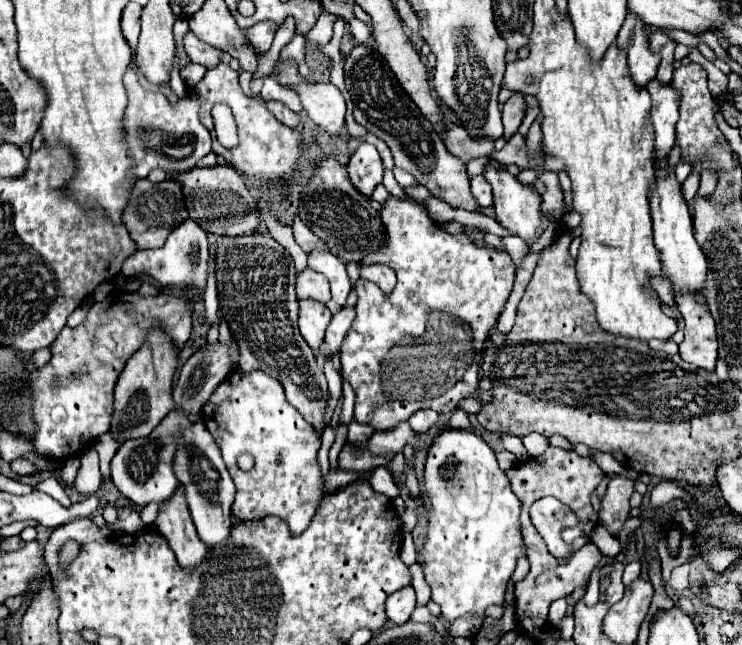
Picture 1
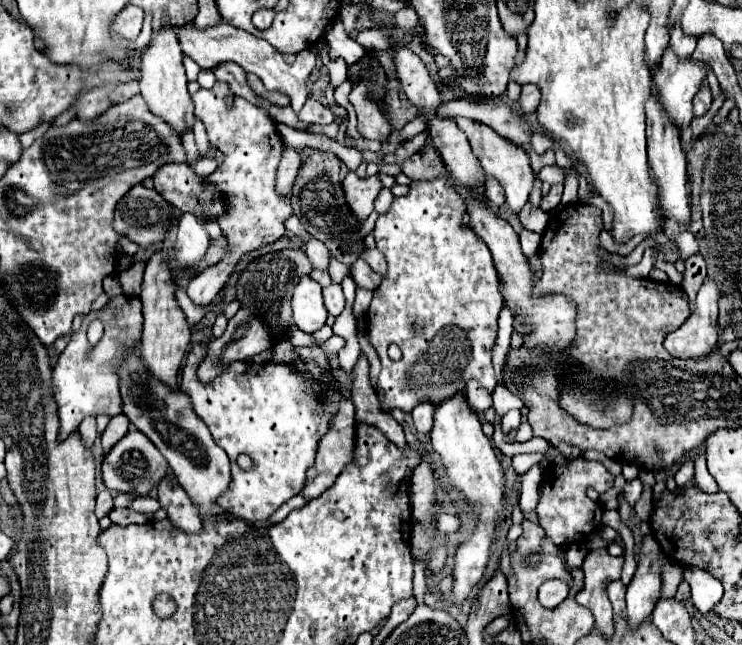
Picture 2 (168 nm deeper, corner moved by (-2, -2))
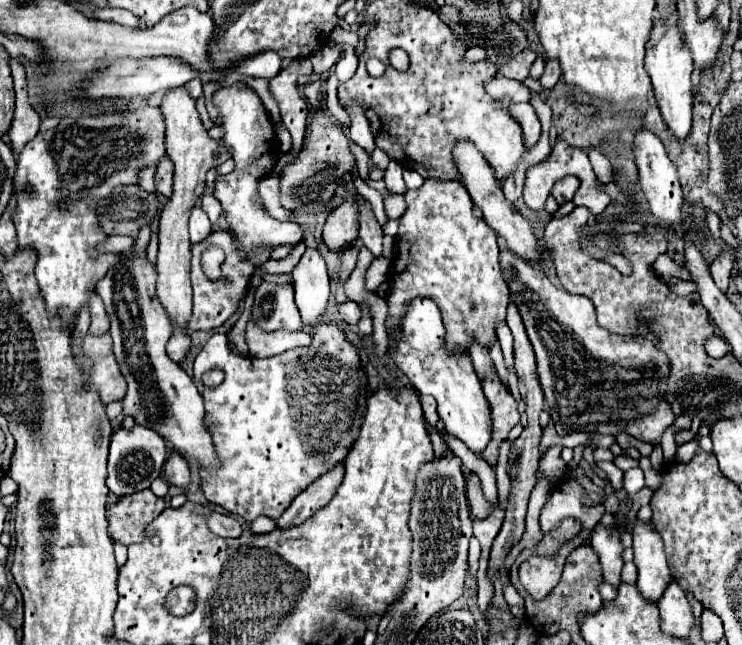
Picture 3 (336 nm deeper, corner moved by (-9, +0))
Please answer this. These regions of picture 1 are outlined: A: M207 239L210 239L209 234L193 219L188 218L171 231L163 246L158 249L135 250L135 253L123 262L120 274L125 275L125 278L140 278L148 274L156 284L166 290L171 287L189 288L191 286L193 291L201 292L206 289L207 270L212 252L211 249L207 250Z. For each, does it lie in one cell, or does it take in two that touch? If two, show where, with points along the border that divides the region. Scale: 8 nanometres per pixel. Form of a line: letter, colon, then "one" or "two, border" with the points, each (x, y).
A: one

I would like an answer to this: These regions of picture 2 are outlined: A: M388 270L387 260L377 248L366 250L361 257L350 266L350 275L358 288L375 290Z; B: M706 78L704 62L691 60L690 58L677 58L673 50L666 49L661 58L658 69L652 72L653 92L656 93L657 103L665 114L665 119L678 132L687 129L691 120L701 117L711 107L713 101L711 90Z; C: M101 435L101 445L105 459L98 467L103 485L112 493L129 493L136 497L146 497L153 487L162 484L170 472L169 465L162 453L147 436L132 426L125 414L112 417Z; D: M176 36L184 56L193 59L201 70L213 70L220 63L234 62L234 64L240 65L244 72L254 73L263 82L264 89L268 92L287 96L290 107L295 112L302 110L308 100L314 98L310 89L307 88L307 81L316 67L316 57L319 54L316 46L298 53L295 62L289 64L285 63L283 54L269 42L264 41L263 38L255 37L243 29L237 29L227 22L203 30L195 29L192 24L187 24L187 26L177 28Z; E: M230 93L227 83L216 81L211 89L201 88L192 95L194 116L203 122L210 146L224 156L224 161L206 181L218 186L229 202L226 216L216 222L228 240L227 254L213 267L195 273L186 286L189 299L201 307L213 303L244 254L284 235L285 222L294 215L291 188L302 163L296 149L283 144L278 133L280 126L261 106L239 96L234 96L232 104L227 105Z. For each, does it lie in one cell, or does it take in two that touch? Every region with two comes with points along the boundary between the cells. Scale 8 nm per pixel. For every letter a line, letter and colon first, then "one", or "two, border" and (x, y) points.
A: two, border (361, 256), (375, 272), (383, 277)
B: two, border (704, 79), (700, 83), (698, 90), (691, 97), (691, 115), (693, 117)
C: two, border (131, 425), (119, 441), (106, 456)
D: one
E: two, border (286, 147), (277, 168), (275, 185), (282, 193), (290, 191)

